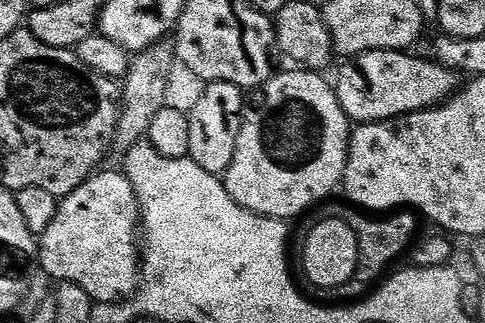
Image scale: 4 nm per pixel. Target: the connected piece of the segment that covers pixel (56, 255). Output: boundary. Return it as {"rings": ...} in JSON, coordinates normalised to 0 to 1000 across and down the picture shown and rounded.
{"rings":[[[216,529],[200,533],[196,542],[171,560],[148,598],[124,622],[120,653],[111,666],[111,690],[103,690],[103,703],[95,703],[95,715],[87,724],[78,746],[78,820],[93,833],[103,854],[115,858],[118,873],[128,870],[157,870],[165,882],[173,882],[192,910],[204,913],[214,926],[239,926],[249,913],[278,910],[285,892],[285,873],[293,858],[293,783],[285,768],[285,712],[291,706],[293,687],[289,681],[289,628],[280,613],[280,582],[274,579],[272,560],[254,533],[214,536]]]}

